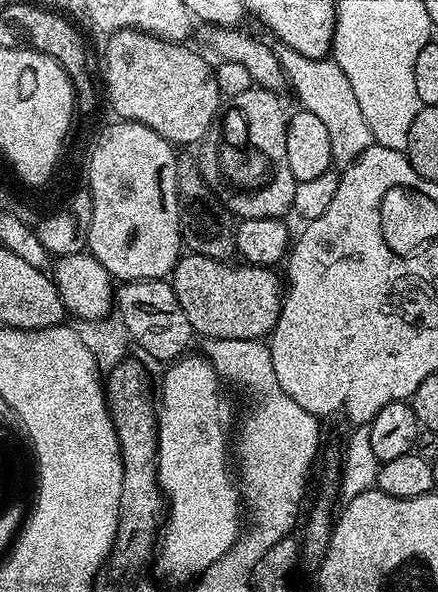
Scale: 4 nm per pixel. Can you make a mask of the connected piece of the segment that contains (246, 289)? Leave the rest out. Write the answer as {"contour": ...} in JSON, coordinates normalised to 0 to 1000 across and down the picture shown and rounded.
{"contour":[[[413,429],[411,439],[393,453],[388,476],[406,502],[406,515],[416,515],[416,529],[425,529],[441,561],[450,568],[466,566],[477,573],[589,573],[619,568],[626,549],[639,534],[648,514],[651,480],[619,451],[582,448],[546,448],[527,451],[527,443],[509,438],[482,438],[468,431]]]}

